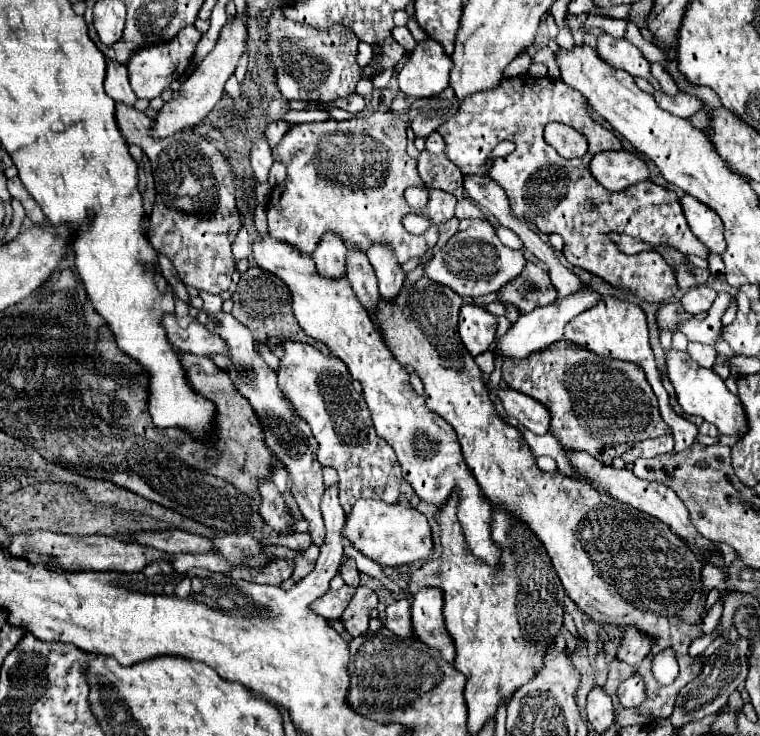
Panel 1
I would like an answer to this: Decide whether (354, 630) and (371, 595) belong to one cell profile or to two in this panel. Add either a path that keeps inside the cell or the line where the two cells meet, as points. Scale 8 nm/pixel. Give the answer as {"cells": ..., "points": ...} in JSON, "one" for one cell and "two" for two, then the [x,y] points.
{"cells":"one","points":[[358,609]]}

